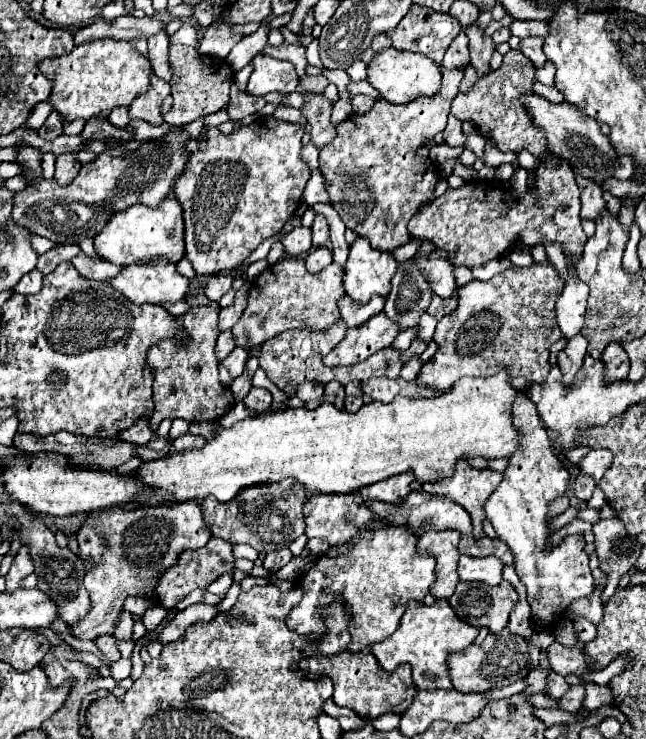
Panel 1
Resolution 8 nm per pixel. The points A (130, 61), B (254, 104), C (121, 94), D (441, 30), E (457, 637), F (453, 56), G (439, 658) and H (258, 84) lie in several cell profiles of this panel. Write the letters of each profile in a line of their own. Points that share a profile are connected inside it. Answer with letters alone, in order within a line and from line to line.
A C
B
D
E G
F
H

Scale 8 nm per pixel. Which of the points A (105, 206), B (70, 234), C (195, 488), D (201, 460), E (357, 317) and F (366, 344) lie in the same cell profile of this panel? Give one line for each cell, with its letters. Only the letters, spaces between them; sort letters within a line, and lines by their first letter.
A B
C D
E
F

